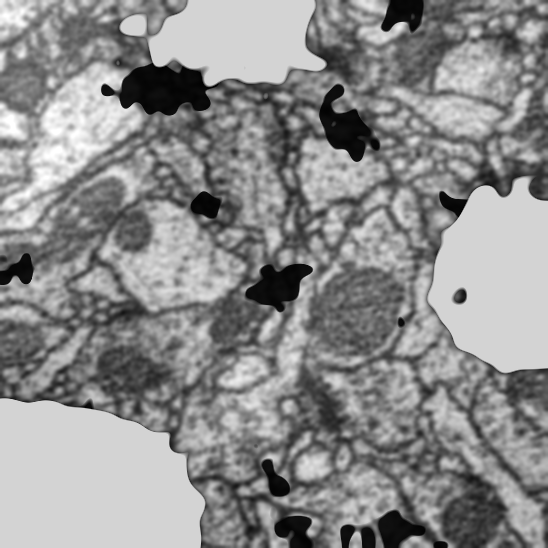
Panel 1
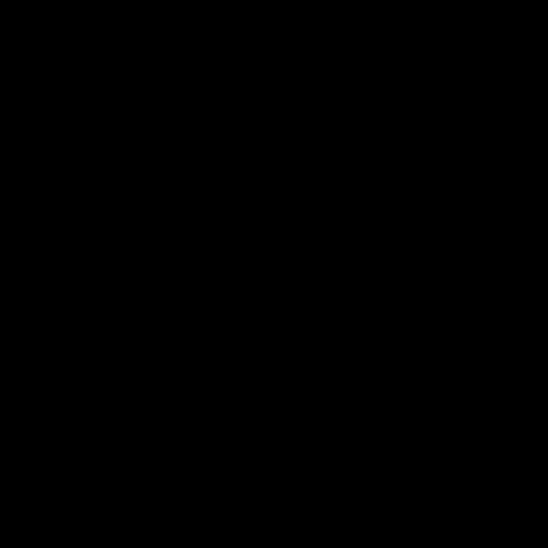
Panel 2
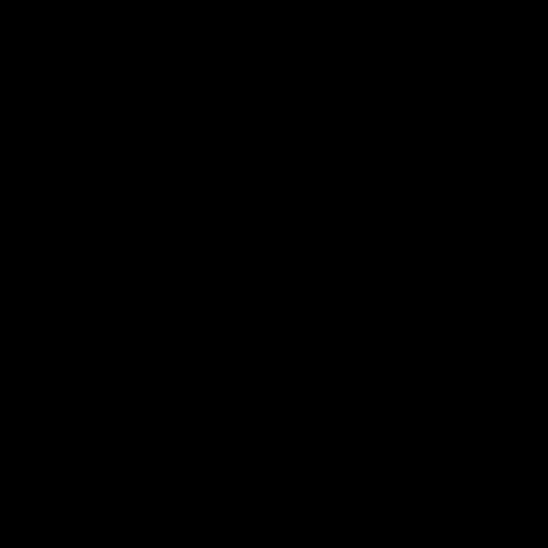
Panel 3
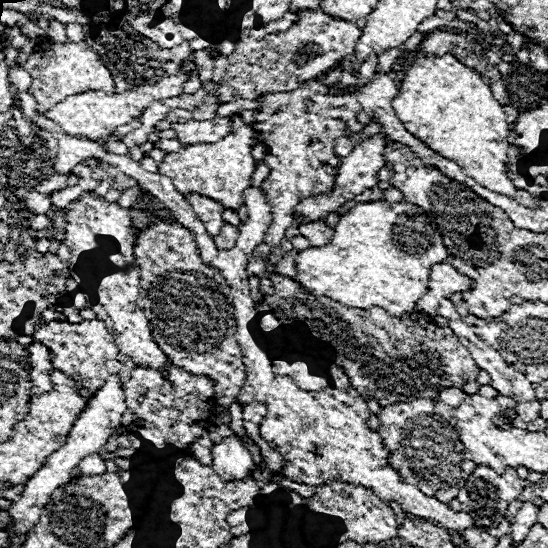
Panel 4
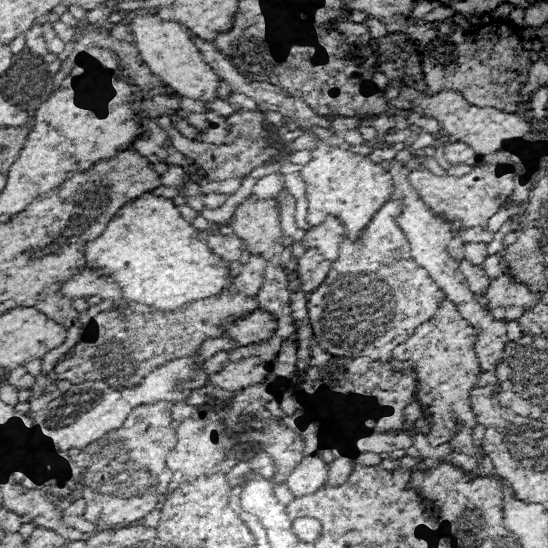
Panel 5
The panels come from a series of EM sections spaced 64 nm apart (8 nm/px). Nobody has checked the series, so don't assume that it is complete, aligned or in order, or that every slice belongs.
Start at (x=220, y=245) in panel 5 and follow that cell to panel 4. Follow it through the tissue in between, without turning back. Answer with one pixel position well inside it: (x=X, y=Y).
(x=318, y=234)

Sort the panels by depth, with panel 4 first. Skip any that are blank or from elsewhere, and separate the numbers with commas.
4, 1, 5

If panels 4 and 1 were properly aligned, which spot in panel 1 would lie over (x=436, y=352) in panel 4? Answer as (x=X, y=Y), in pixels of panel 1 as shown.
(x=111, y=352)

